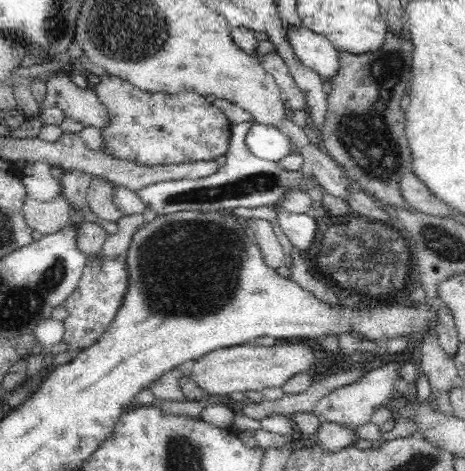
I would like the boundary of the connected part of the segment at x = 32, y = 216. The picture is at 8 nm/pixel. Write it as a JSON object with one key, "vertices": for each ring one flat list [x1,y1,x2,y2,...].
{"vertices":[[62,195,45,203,26,197,23,212,32,231,45,236,59,231,70,218,72,209]]}

